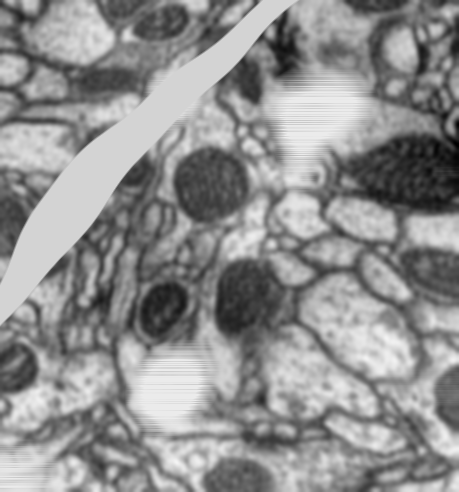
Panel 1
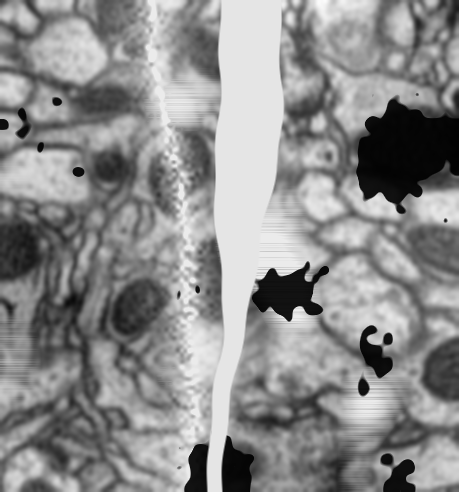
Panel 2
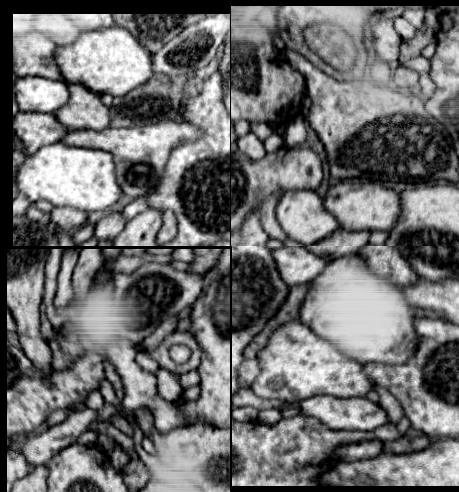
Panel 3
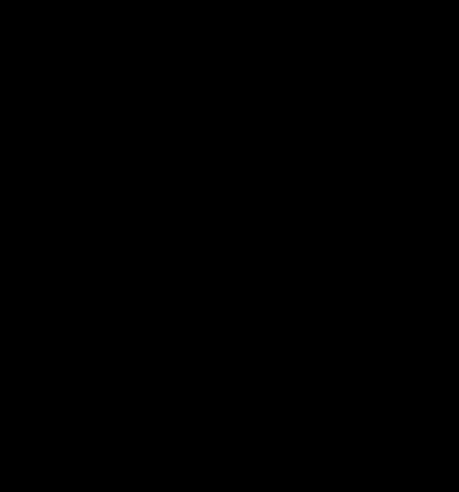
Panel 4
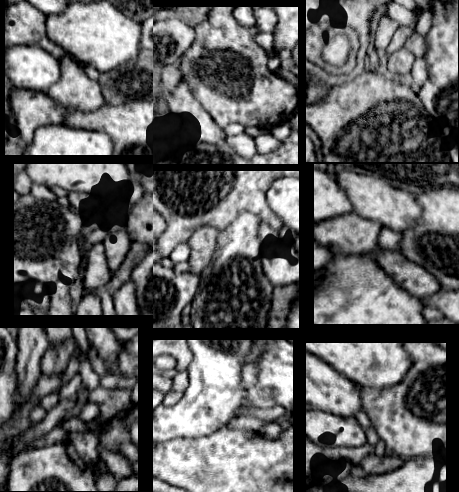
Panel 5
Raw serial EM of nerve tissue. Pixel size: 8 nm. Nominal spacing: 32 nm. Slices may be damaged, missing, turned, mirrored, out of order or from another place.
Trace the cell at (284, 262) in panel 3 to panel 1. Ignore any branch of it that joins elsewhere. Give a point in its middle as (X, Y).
(290, 271)

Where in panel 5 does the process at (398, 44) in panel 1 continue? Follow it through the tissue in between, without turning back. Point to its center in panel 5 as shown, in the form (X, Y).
(386, 30)

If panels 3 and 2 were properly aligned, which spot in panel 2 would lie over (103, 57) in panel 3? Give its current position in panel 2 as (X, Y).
(67, 48)

